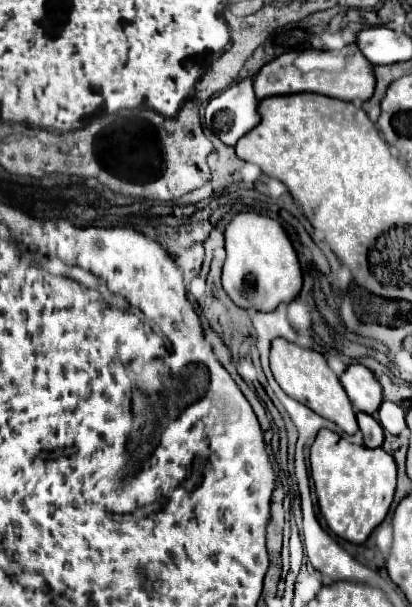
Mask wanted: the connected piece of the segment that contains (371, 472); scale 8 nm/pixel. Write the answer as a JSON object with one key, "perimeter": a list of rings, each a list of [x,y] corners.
{"perimeter":[[[321,429],[311,445],[311,479],[315,485],[319,509],[329,529],[355,545],[369,539],[371,531],[385,519],[395,493],[395,463],[381,449],[367,449],[341,439],[329,429]]]}

